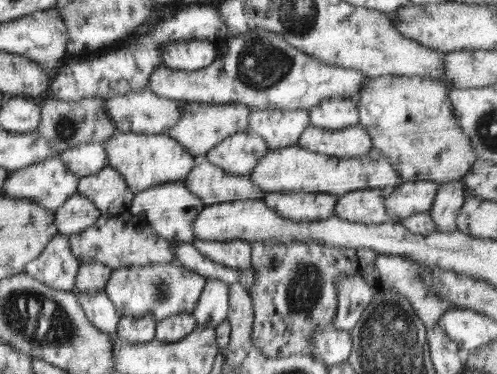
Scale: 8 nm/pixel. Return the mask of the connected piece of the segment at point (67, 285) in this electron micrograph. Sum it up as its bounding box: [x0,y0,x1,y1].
[24,233,80,291]

